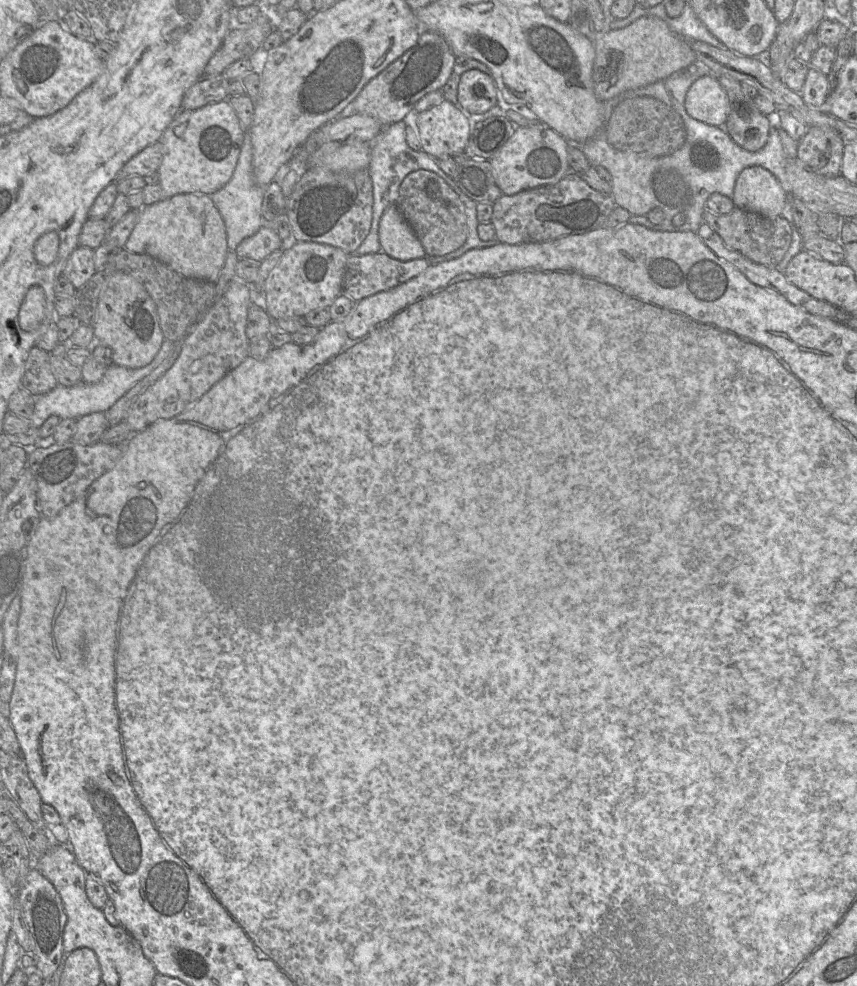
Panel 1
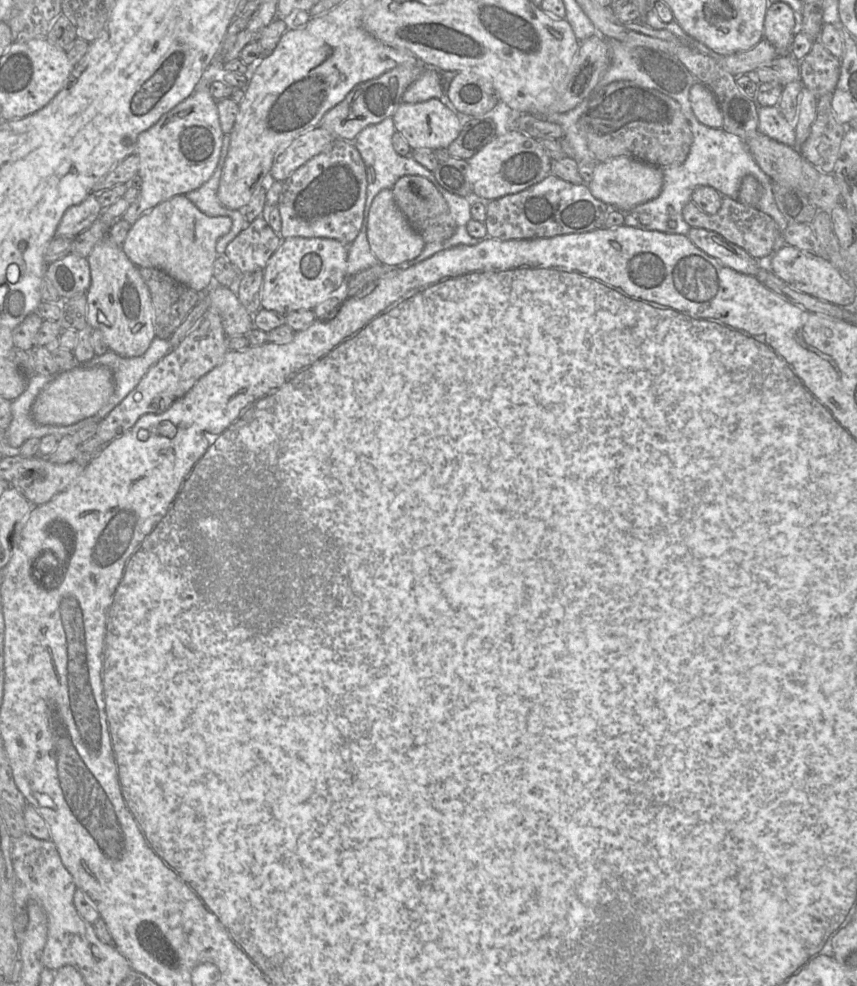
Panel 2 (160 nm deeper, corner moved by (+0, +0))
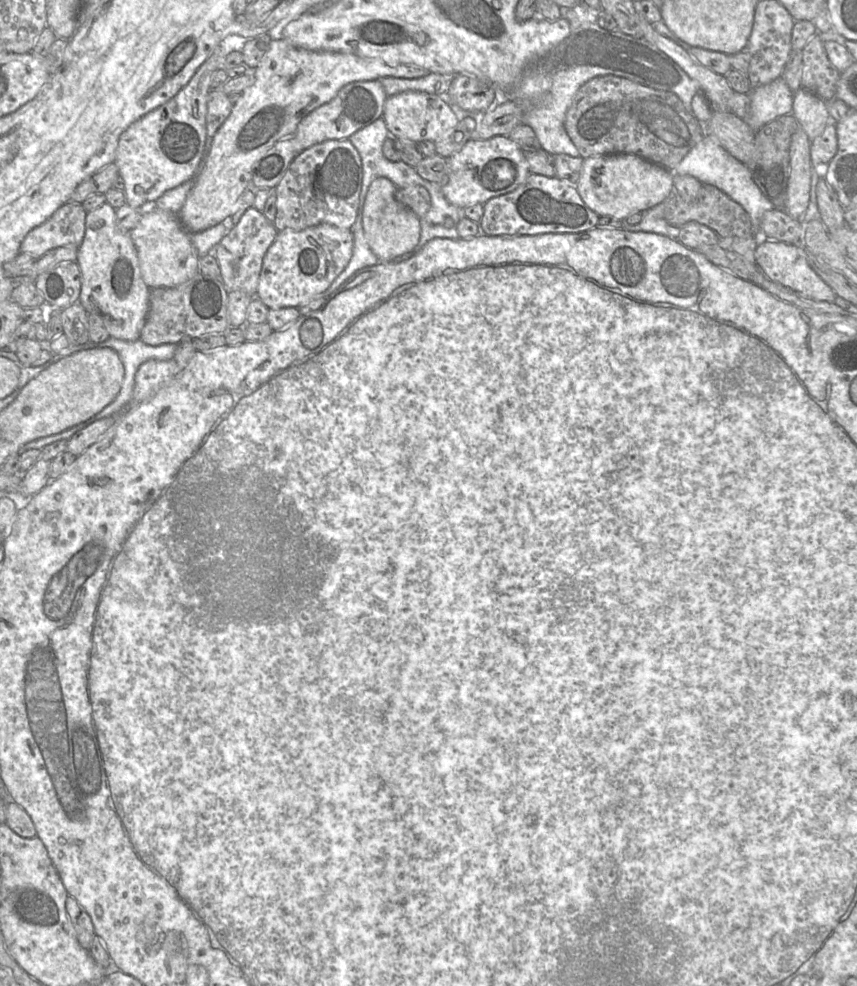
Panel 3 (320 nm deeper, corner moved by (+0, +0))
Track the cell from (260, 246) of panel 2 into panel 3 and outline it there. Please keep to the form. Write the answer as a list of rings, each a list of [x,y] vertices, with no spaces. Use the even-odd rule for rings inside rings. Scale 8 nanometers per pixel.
[[[250,207],[241,216],[239,222],[214,247],[213,255],[220,268],[220,280],[228,293],[242,291],[256,297],[263,257],[274,242],[277,233],[273,223],[270,223],[262,212]]]

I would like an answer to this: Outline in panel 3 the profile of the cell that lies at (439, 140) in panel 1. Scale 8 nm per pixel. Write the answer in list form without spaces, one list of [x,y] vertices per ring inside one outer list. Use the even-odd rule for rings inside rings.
[[[405,91],[388,96],[384,104],[382,118],[390,136],[394,139],[410,140],[414,143],[425,140],[437,142],[453,130],[459,122],[449,104],[439,95],[421,91]]]

